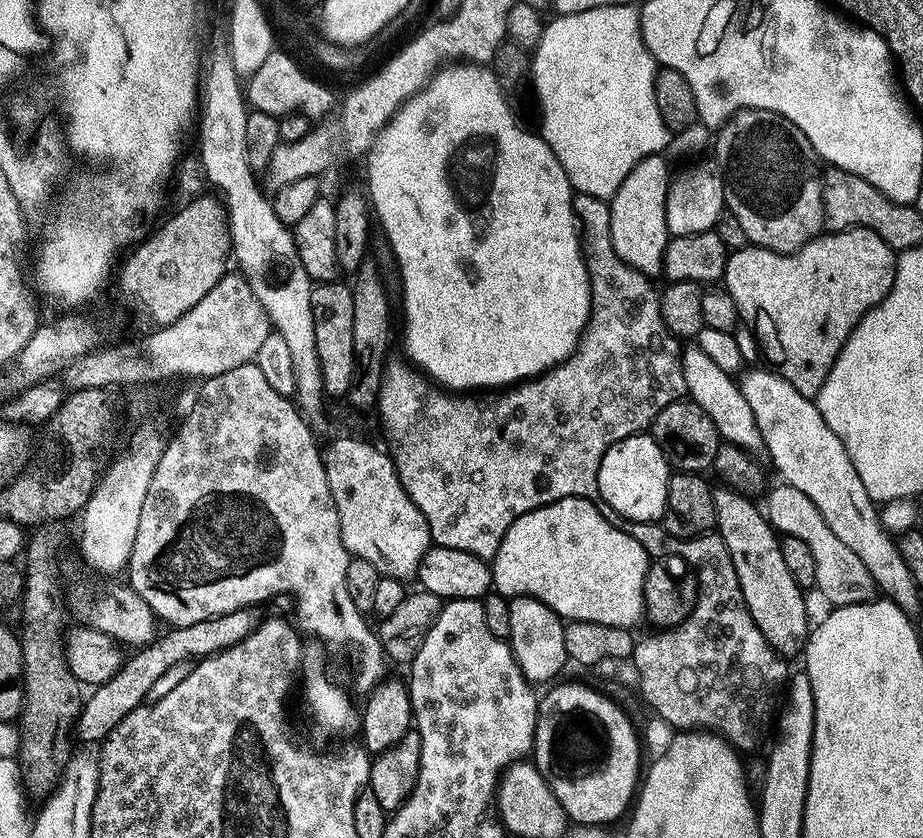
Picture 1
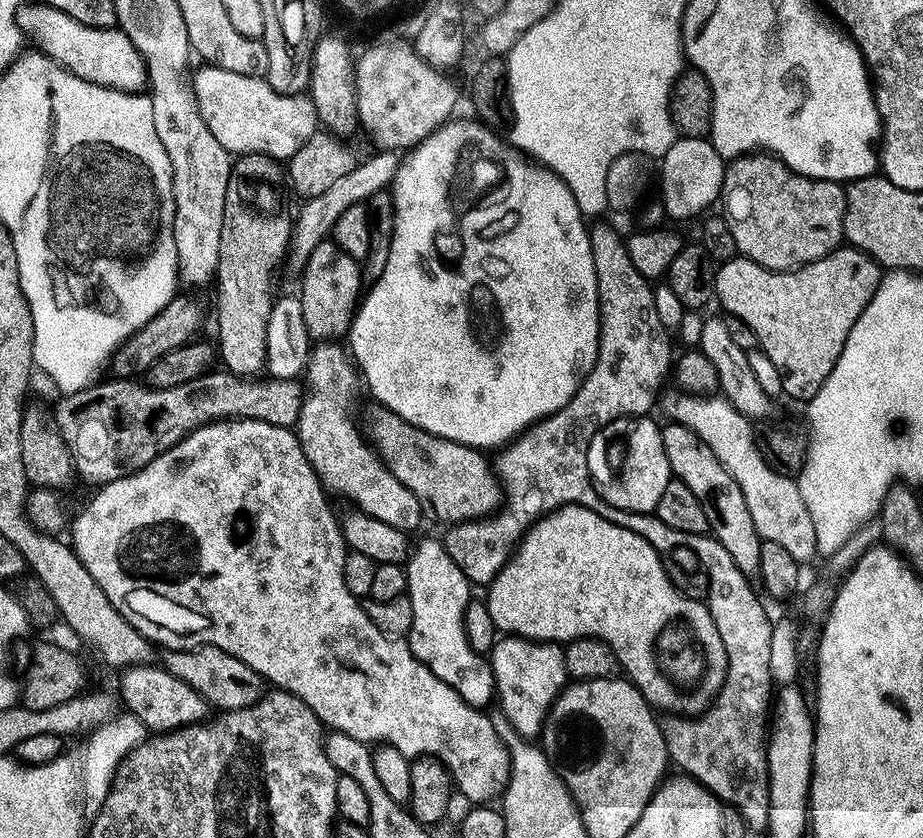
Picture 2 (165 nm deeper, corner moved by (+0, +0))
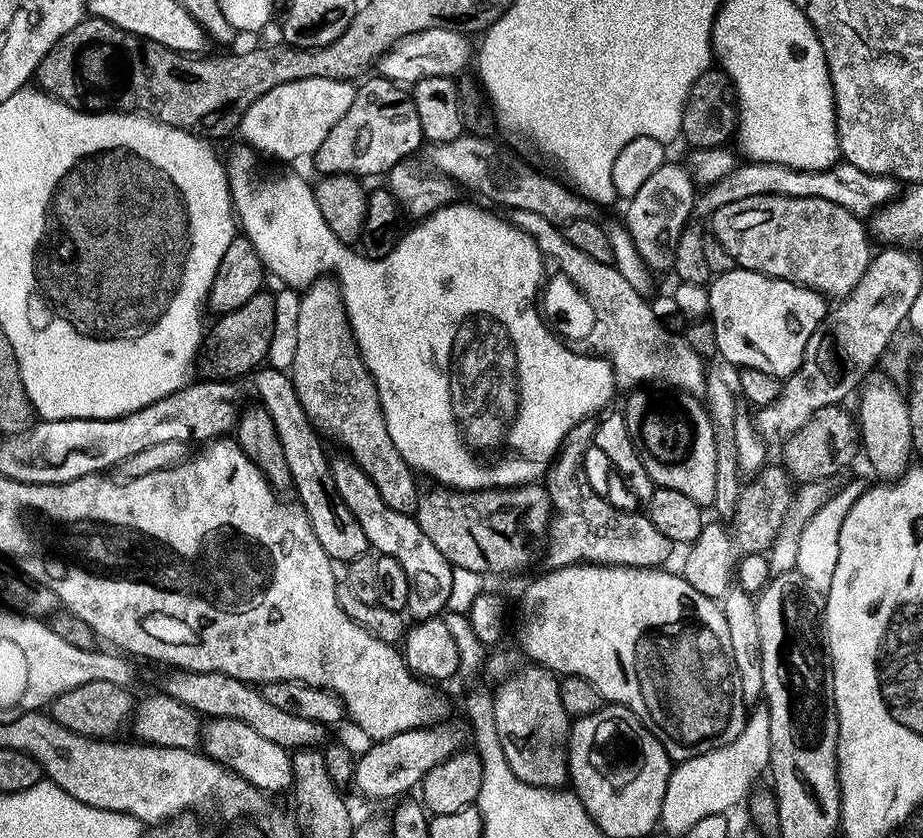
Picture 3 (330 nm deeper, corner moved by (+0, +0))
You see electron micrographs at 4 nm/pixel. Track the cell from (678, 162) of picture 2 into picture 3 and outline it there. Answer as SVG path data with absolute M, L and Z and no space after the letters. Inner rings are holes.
M667 162L638 189L625 205L627 229L642 259L654 270L670 262L670 252L664 248L651 248L656 240L679 239L687 225L690 210L698 195L696 183L685 165Z

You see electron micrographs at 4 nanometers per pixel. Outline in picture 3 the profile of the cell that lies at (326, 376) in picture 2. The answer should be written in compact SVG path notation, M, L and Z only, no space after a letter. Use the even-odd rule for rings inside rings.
M311 299L305 303L300 320L300 348L298 366L294 366L290 379L292 389L298 394L298 402L302 410L306 410L316 431L330 442L332 440L336 444L344 444L344 454L349 462L356 464L357 470L365 476L361 477L379 491L380 497L395 512L415 513L420 504L417 477L415 475L412 477L412 468L408 465L409 457L396 445L396 441L392 439L390 430L382 418L376 391L372 389L372 379L362 366L358 350L350 338L344 311L340 309L339 303L332 301L331 304L328 300Z

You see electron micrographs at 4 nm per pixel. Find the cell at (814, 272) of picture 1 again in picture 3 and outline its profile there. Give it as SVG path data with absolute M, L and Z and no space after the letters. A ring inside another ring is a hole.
M734 267L717 275L710 285L715 331L727 351L741 352L741 357L758 362L780 381L789 380L808 359L814 334L839 303L839 295L831 290L799 280L775 280L753 268Z

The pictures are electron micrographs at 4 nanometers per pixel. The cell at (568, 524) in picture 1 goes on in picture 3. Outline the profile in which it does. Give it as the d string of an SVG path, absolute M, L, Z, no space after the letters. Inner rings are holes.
M577 559L553 568L546 568L537 571L533 578L523 581L525 592L520 600L520 613L516 616L516 640L520 643L520 648L529 656L533 665L549 668L551 672L559 674L561 677L578 676L586 678L594 690L609 704L621 704L628 708L640 719L658 738L658 742L666 750L668 759L673 762L688 760L699 752L709 752L711 748L717 747L725 741L735 740L736 735L744 728L744 720L728 721L736 712L736 704L732 700L724 700L724 692L716 688L728 676L728 671L733 671L734 665L731 652L730 627L727 618L724 617L724 609L715 599L698 593L688 583L683 571L678 567L672 568L669 565L645 565L640 563L610 563L601 560Z

